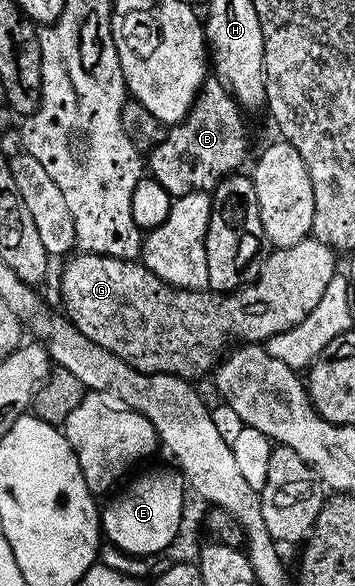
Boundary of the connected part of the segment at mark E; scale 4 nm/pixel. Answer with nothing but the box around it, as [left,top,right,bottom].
[100,467,186,557]

